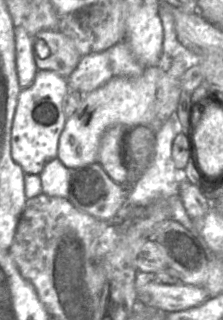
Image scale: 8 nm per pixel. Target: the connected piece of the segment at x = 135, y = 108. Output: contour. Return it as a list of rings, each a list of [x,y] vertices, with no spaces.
[[[146,67],[138,77],[115,77],[94,91],[83,94],[79,107],[67,118],[60,135],[57,158],[69,169],[96,163],[98,162],[101,137],[108,128],[114,125],[123,125],[129,127],[130,131],[136,126],[151,125],[155,117],[157,90],[164,73],[164,67]]]

